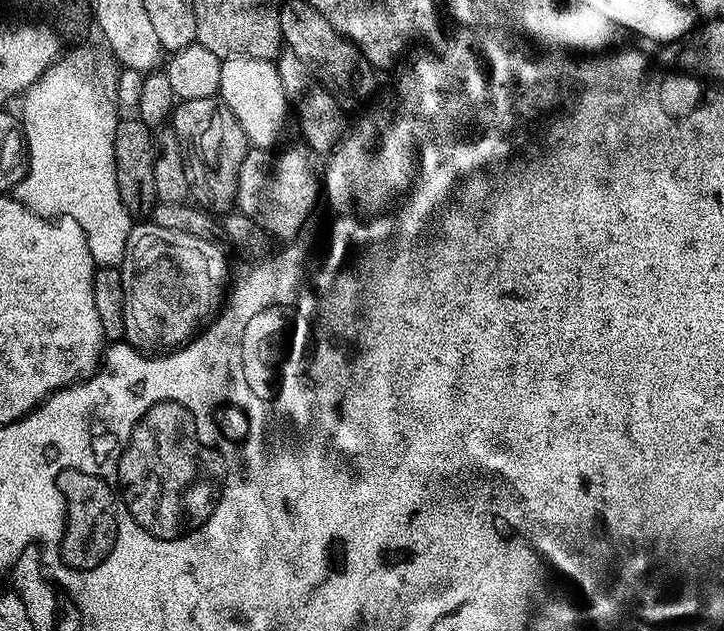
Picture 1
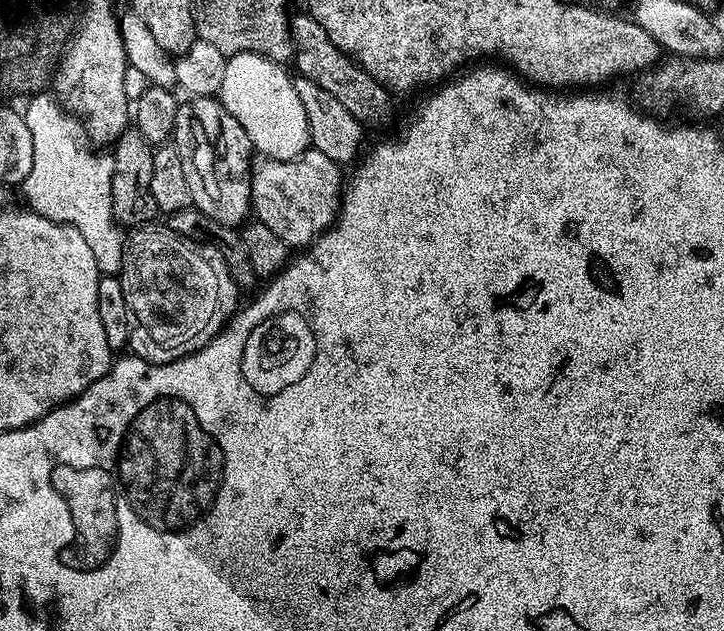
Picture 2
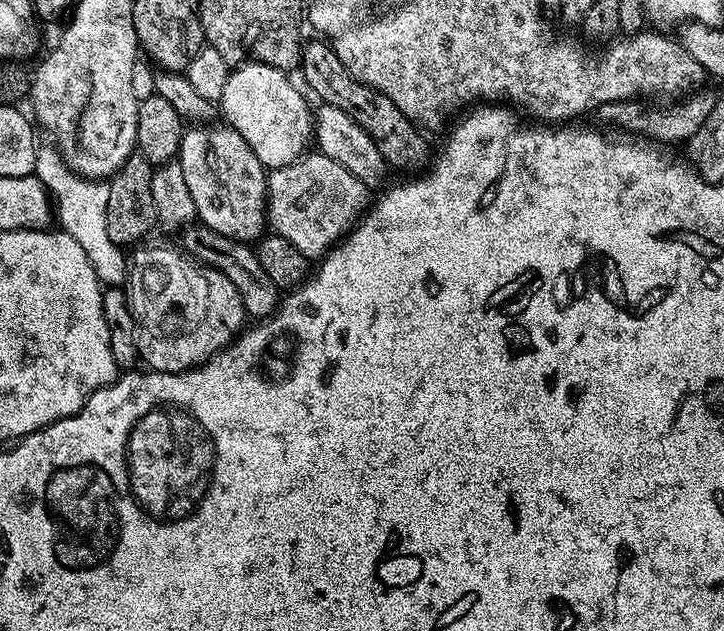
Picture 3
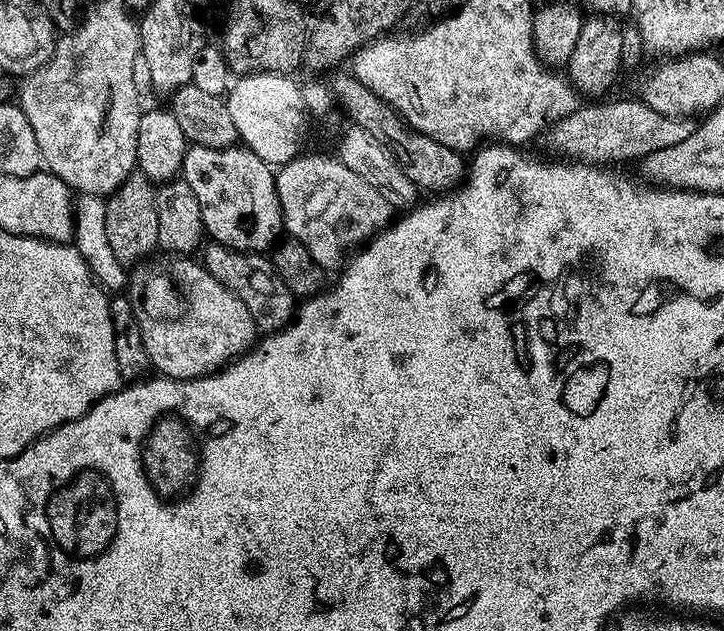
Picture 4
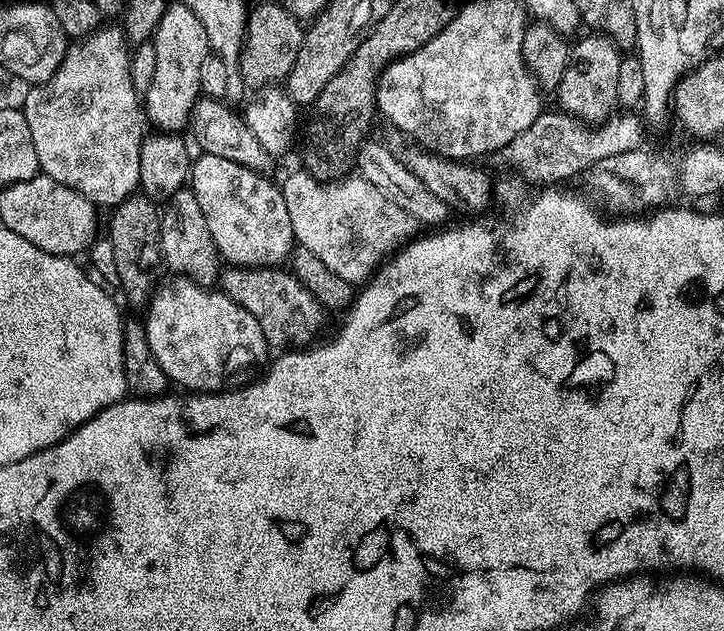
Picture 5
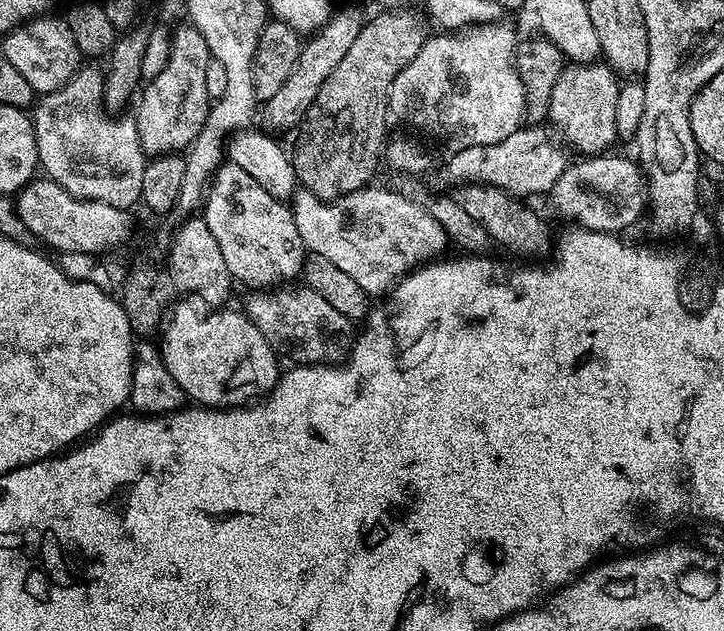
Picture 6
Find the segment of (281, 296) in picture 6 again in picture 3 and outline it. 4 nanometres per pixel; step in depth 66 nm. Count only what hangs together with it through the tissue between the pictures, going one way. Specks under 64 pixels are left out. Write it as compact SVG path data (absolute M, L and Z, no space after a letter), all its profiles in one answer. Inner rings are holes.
M193 222L183 229L183 236L182 248L187 255L209 268L218 269L222 274L226 274L226 278L230 278L230 282L234 282L234 290L238 290L242 306L249 317L267 318L276 311L277 286L274 282L270 282L270 274L262 270L262 262L258 262L255 251L247 243L226 238L226 234L218 234L199 222Z

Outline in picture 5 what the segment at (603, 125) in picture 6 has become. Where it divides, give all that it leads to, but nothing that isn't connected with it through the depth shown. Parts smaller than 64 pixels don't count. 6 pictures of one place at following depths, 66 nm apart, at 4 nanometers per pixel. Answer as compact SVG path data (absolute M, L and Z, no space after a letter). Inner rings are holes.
M590 32L573 45L568 66L556 89L557 104L577 120L598 126L615 113L618 106L618 75L621 64L619 45L604 33Z

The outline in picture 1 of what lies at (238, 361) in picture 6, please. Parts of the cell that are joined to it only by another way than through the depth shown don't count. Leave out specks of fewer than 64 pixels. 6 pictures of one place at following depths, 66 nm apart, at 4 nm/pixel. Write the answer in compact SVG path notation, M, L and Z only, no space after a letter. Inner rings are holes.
M151 222L133 223L130 238L126 238L126 254L118 267L124 291L124 331L133 336L130 340L133 348L152 354L187 344L220 311L230 284L228 260L212 238L178 234L178 230L166 230L166 226Z

